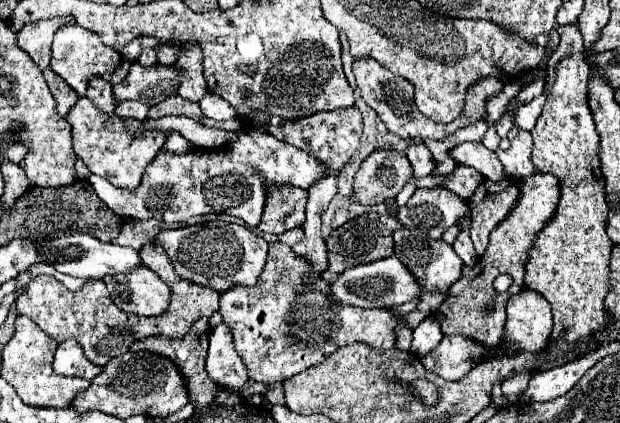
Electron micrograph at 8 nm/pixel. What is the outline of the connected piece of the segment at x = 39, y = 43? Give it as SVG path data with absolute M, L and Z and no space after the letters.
M66 16L66 18L36 20L36 22L30 22L30 24L22 26L22 30L16 32L18 34L18 46L22 46L22 50L26 50L26 54L30 54L30 58L36 62L36 66L40 70L48 68L52 36L66 22L68 24L74 22L74 18Z

